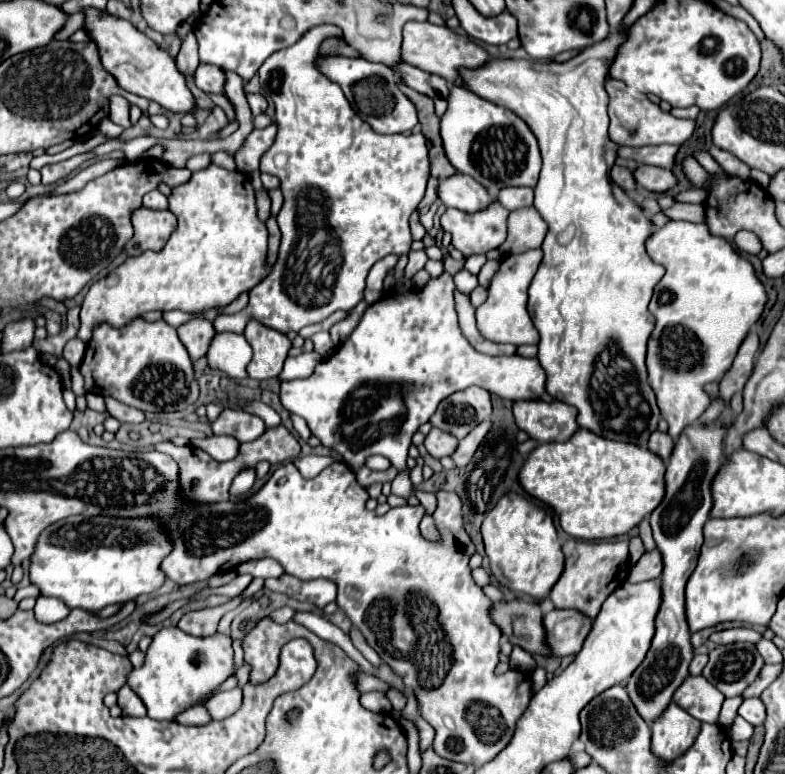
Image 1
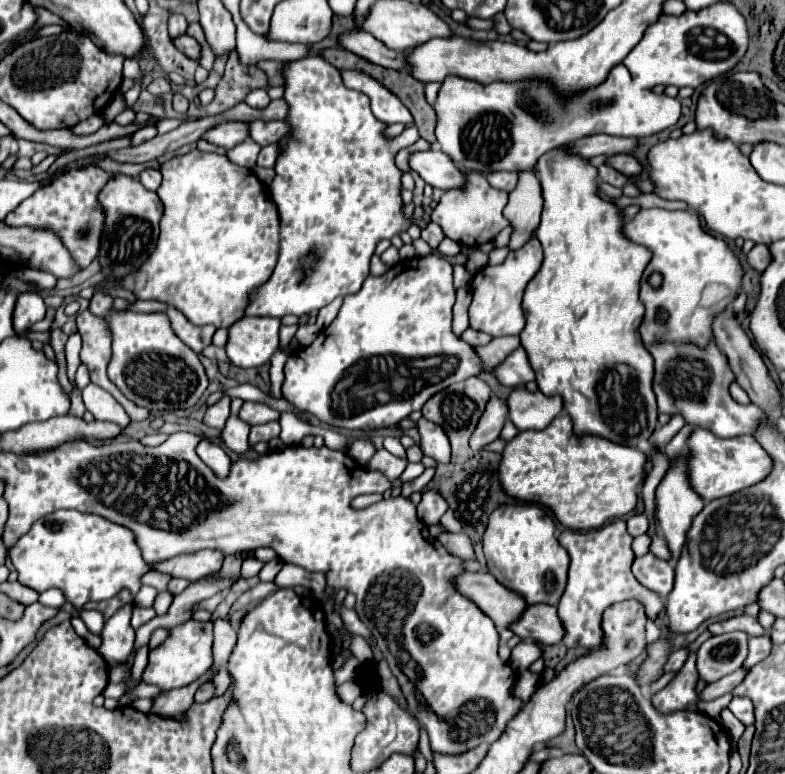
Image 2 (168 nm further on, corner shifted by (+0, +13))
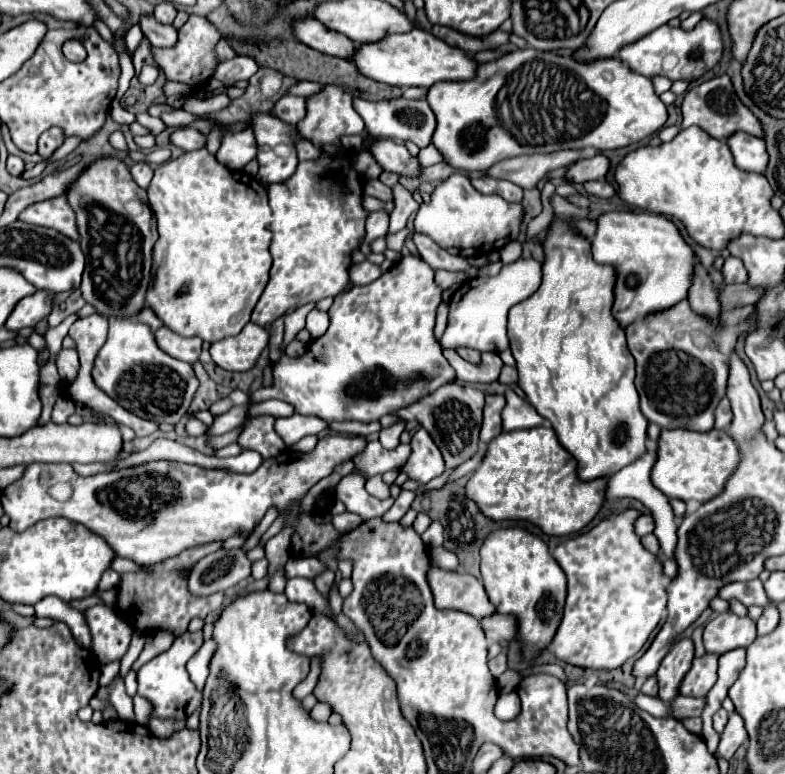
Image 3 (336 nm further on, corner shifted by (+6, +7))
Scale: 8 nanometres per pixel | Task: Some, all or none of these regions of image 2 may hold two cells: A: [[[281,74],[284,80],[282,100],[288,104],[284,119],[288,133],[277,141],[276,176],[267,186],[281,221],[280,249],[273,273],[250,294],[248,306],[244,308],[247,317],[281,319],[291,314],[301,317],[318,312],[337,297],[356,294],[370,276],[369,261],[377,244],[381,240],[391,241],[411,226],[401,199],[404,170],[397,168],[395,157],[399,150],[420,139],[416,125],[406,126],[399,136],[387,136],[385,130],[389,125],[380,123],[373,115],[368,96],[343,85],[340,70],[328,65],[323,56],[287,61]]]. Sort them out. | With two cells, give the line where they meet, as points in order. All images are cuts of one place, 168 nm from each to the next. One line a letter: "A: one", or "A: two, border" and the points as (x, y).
A: one

